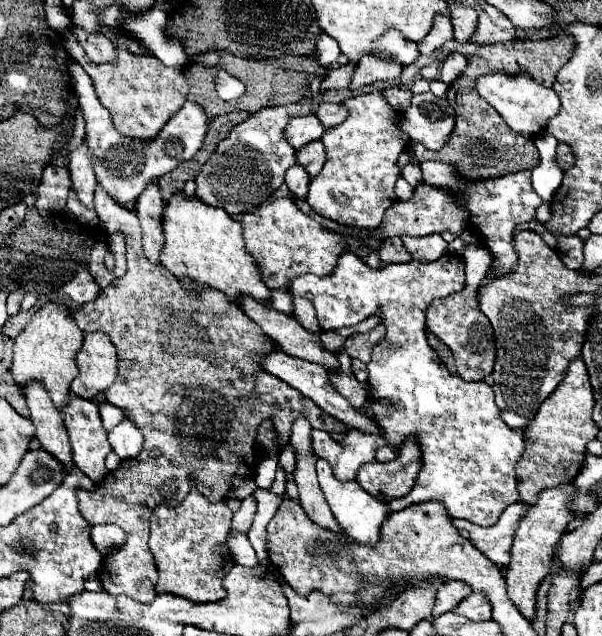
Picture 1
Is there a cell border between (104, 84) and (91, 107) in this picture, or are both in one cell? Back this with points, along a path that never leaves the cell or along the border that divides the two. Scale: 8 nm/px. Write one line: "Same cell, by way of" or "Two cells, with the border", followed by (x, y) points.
Two cells, with the border (75, 62), (78, 62), (92, 78), (100, 103), (108, 109), (116, 131), (124, 137), (143, 142), (153, 141), (160, 134), (164, 125), (179, 111)

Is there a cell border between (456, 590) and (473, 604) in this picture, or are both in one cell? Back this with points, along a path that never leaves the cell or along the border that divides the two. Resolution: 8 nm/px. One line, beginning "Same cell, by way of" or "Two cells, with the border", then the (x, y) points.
Two cells, with the border (453, 612), (453, 608), (455, 608), (455, 606), (459, 604), (460, 601), (463, 601), (466, 597), (468, 597), (468, 595), (471, 595), (473, 592)

